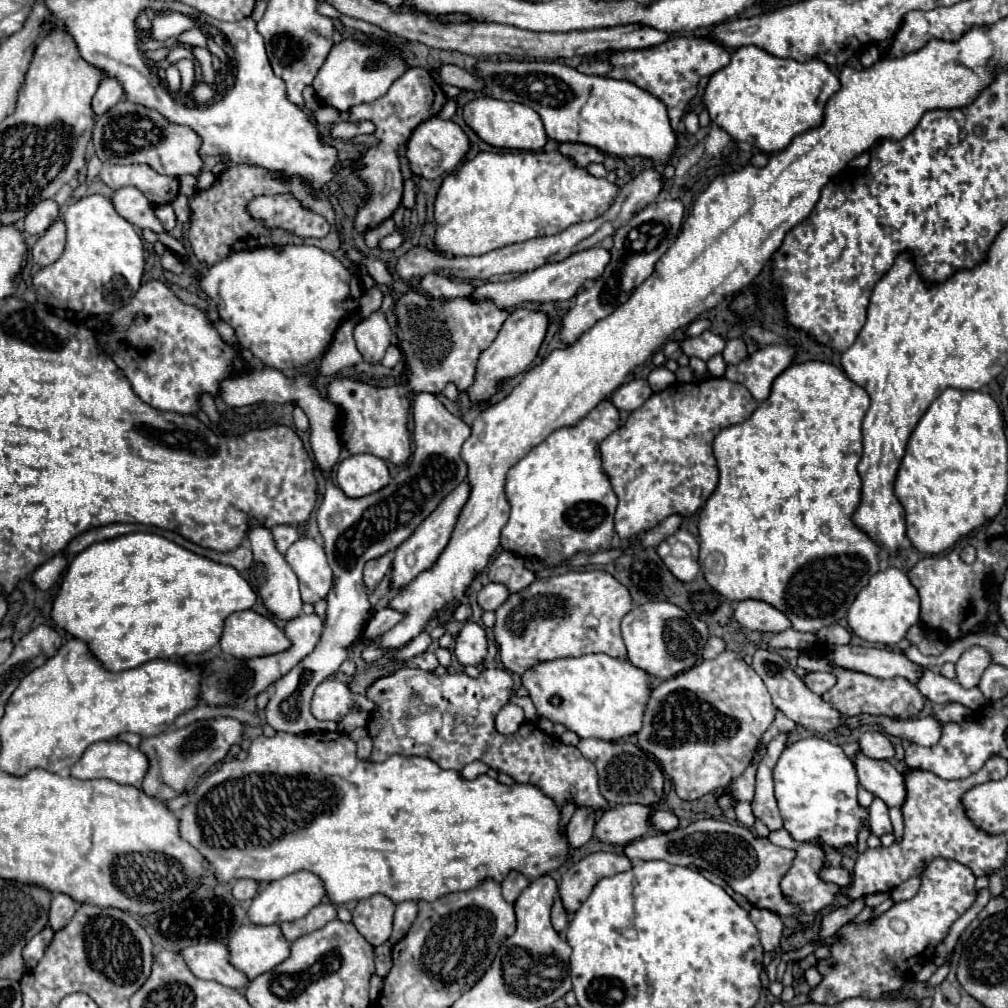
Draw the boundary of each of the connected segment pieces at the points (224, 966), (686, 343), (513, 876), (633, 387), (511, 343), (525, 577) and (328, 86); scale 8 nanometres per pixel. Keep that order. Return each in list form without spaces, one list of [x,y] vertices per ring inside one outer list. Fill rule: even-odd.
[[[207,942],[197,946],[187,946],[181,956],[189,970],[201,980],[215,980],[229,988],[245,988],[247,978],[229,964],[229,950],[221,942]]]
[[[705,330],[705,332],[703,332],[701,336],[697,336],[697,338],[685,338],[685,340],[681,342],[681,348],[683,348],[683,352],[685,352],[687,356],[697,356],[697,358],[701,358],[703,362],[707,362],[709,358],[713,358],[713,356],[717,356],[717,354],[723,352],[725,340],[723,340],[721,336],[709,332],[709,330]]]
[[[511,872],[503,882],[501,882],[501,888],[503,888],[503,898],[513,904],[517,900],[517,896],[521,894],[521,890],[529,884],[529,880],[519,874],[519,872]]]
[[[631,380],[627,384],[623,384],[613,396],[611,402],[619,408],[619,410],[627,410],[633,412],[639,406],[643,406],[645,400],[649,400],[653,394],[651,386],[647,380]]]
[[[519,308],[515,310],[503,324],[503,328],[499,330],[499,336],[495,338],[495,342],[479,356],[479,364],[477,364],[477,376],[473,386],[467,390],[469,398],[473,402],[481,402],[491,398],[493,394],[497,394],[497,384],[505,378],[513,378],[519,372],[523,372],[537,356],[541,342],[545,338],[547,332],[547,324],[549,324],[549,316],[543,310],[527,310],[527,308]]]
[[[501,550],[489,566],[489,578],[491,578],[491,582],[505,584],[509,588],[509,592],[519,592],[535,580],[535,574],[523,566],[521,556]]]
[[[343,40],[331,48],[329,58],[325,60],[317,78],[313,80],[313,88],[323,104],[333,106],[339,112],[347,112],[351,106],[381,98],[393,84],[393,80],[397,80],[405,70],[407,66],[403,64],[399,52],[393,46],[365,46],[353,40]]]

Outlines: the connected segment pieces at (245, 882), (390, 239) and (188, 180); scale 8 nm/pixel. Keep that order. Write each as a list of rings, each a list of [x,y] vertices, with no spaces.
[[[241,878],[233,882],[233,896],[237,900],[251,900],[257,894],[257,882],[251,878]]]
[[[393,232],[393,234],[379,240],[381,250],[397,250],[401,244],[403,244],[403,236],[399,232]]]
[[[181,176],[179,182],[181,182],[181,190],[179,190],[179,192],[181,192],[183,196],[187,196],[187,198],[191,198],[193,194],[199,192],[199,188],[197,188],[197,178],[195,178],[195,176]]]

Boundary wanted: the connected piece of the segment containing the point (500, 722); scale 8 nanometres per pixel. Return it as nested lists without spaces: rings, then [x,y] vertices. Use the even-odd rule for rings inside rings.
[[[507,704],[495,718],[495,728],[501,734],[514,734],[525,722],[522,708],[516,704]],[[515,706],[515,708],[513,708]]]

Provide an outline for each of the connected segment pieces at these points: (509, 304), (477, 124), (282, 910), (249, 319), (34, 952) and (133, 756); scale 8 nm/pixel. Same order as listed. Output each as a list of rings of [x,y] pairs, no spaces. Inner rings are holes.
[[[589,248],[577,254],[571,254],[569,258],[561,260],[561,262],[551,262],[545,266],[539,266],[533,272],[525,272],[519,278],[511,278],[505,282],[487,282],[479,288],[475,288],[475,292],[471,294],[475,300],[493,300],[497,306],[501,308],[513,308],[519,306],[521,302],[551,302],[551,300],[569,300],[577,294],[577,290],[583,286],[585,280],[589,278],[599,278],[605,270],[605,266],[609,264],[611,254],[601,248]]]
[[[475,98],[463,108],[465,124],[487,144],[495,148],[511,148],[511,150],[541,150],[547,144],[547,134],[541,124],[539,114],[519,102],[501,102],[493,98]]]
[[[307,870],[293,872],[281,880],[269,882],[255,898],[249,908],[249,918],[253,924],[281,924],[281,922],[291,922],[297,918],[303,918],[313,906],[321,904],[321,900],[327,896],[323,880]]]
[[[261,246],[231,252],[217,264],[197,272],[199,288],[225,310],[217,310],[237,334],[239,344],[249,348],[265,366],[291,370],[323,354],[333,332],[351,312],[345,306],[353,284],[353,310],[359,306],[359,278],[333,254],[315,246]]]
[[[45,926],[39,934],[35,934],[35,936],[27,942],[27,946],[23,948],[23,960],[25,960],[25,966],[27,966],[29,970],[31,970],[33,966],[37,966],[37,962],[43,958],[43,952],[45,952],[45,948],[49,946],[51,938],[53,938],[53,930],[51,930],[51,926]]]
[[[109,740],[91,744],[71,766],[69,774],[81,780],[109,778],[119,784],[139,786],[147,770],[147,758],[125,742]]]

